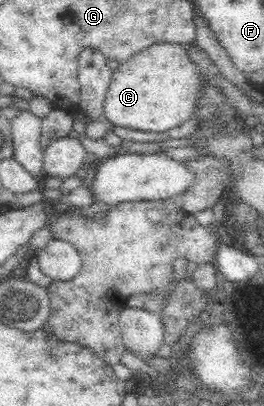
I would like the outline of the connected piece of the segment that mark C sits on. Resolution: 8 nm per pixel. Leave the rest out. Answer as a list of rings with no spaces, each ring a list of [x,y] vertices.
[[[169,42],[153,44],[121,63],[119,71],[115,69],[105,96],[103,116],[117,127],[161,133],[195,118],[200,109],[197,107],[197,99],[203,97],[203,93],[199,91],[203,89],[205,77],[199,73],[198,65],[191,61],[185,44]]]

